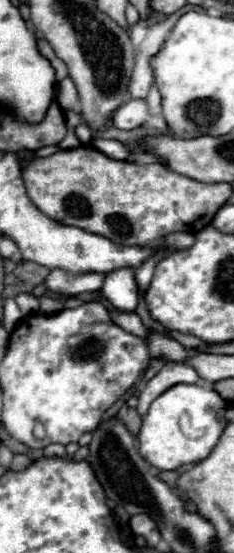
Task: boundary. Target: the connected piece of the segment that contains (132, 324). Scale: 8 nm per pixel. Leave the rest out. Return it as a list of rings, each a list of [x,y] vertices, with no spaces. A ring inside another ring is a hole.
[[[112,313],[112,319],[116,323],[120,323],[120,327],[124,327],[128,333],[140,337],[142,341],[148,341],[148,327],[140,321],[140,317],[136,313]]]

